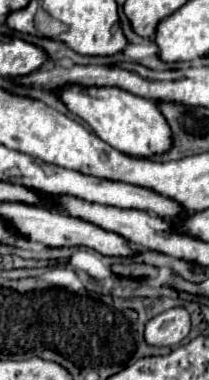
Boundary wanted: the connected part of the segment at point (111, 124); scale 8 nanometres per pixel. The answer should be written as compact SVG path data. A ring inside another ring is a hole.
M66 87L66 91L60 91L58 97L66 103L66 107L82 117L94 133L112 145L114 149L134 155L134 157L152 157L168 153L174 147L174 135L160 113L160 107L150 101L142 99L138 95L130 95L128 91L122 91L120 87Z

